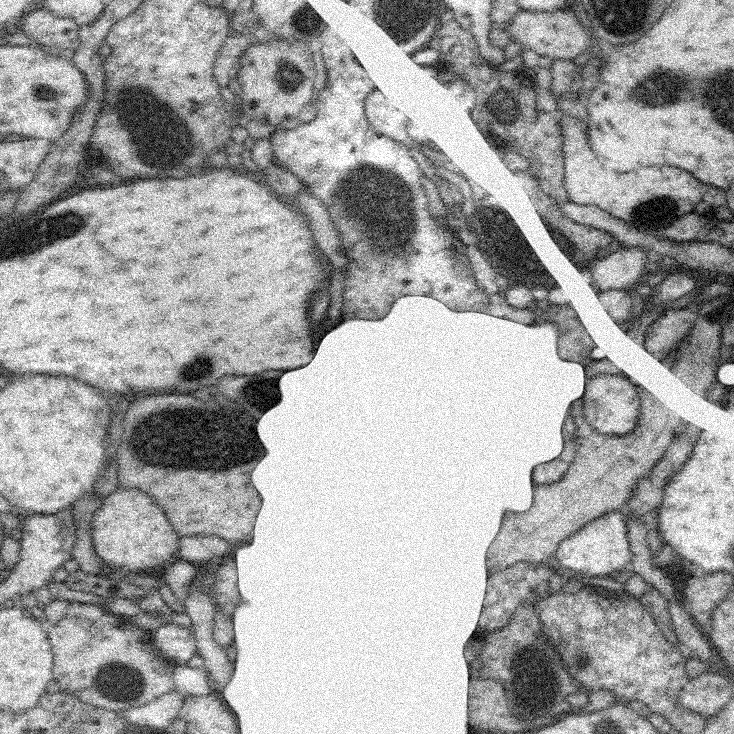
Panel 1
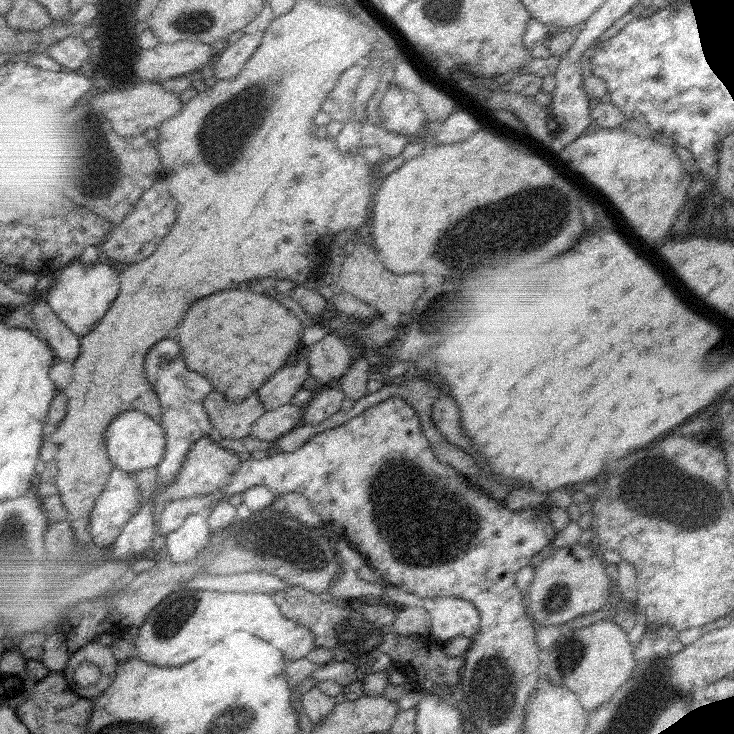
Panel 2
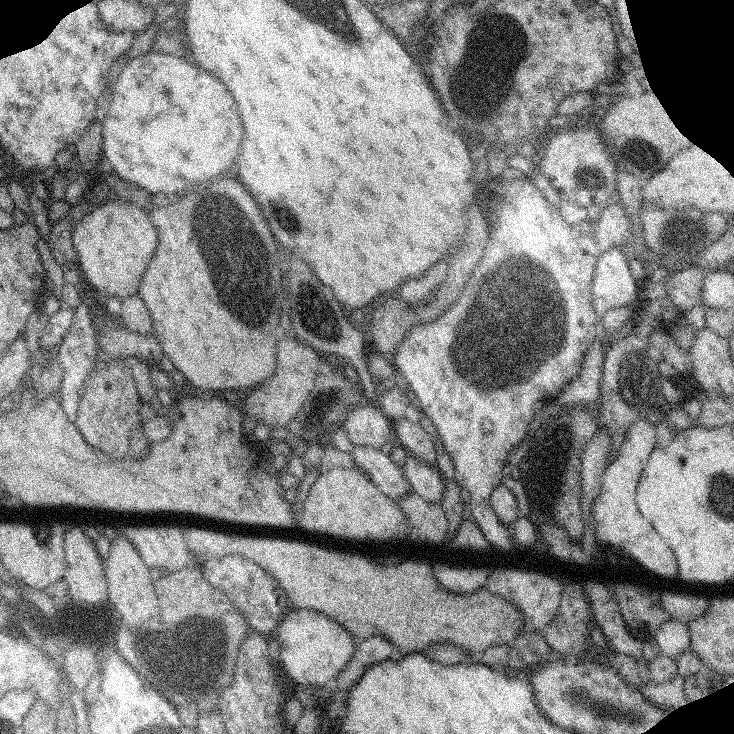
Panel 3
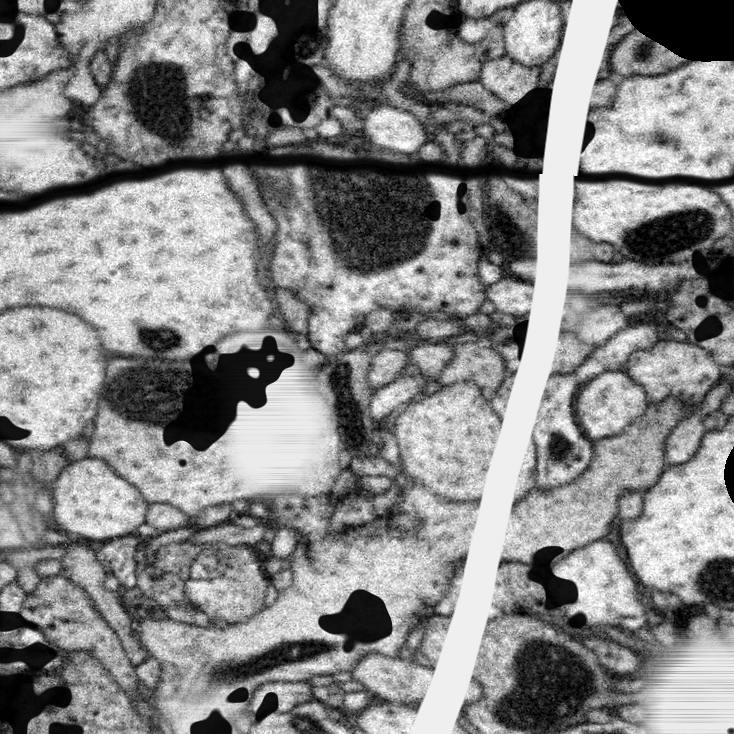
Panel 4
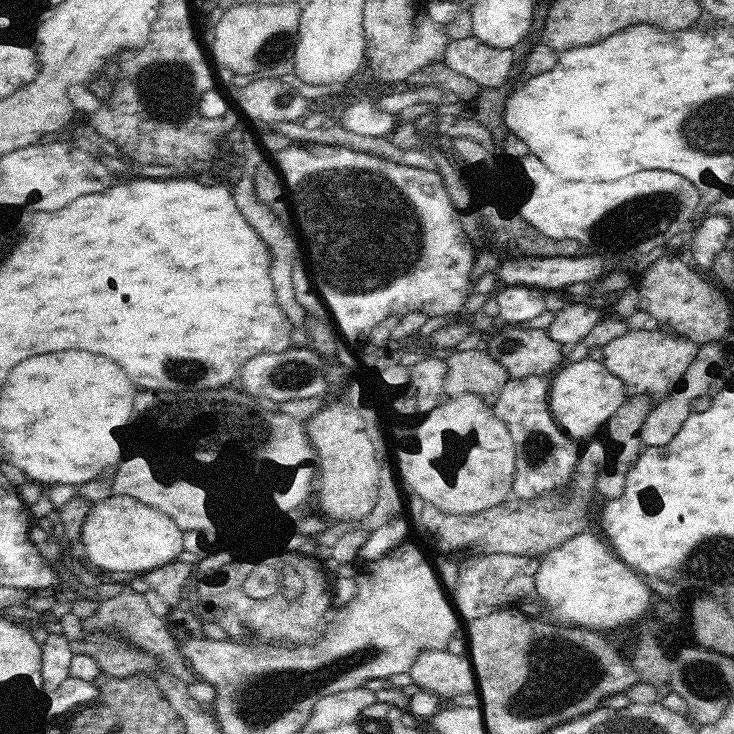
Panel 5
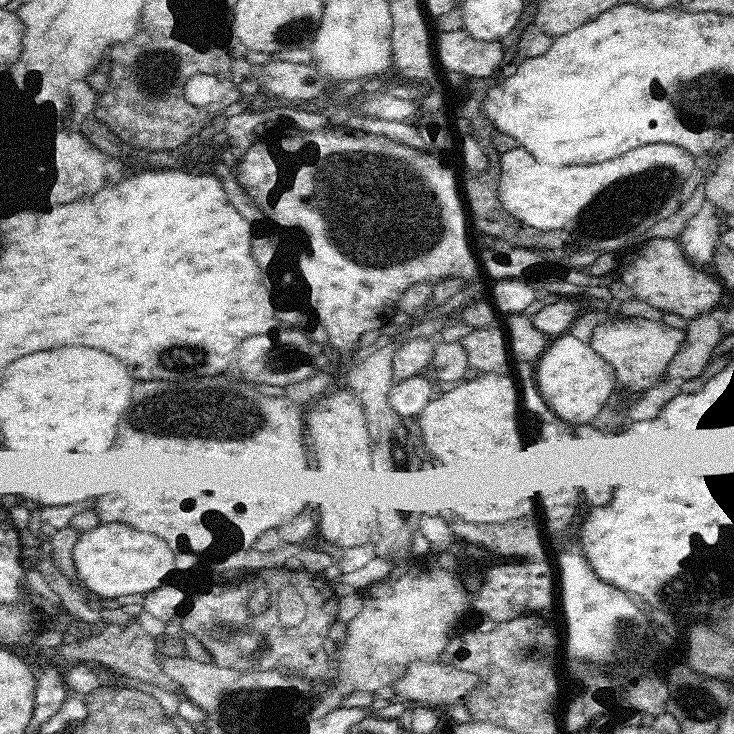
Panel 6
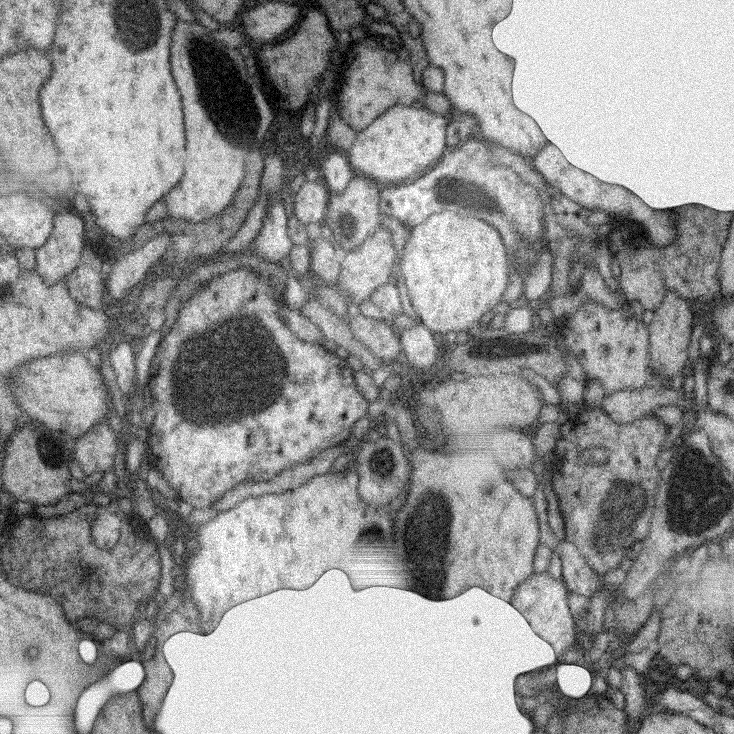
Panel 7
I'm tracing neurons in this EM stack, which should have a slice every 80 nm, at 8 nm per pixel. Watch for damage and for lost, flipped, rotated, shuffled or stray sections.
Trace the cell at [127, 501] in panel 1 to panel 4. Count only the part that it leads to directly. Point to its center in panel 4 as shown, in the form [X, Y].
[91, 501]

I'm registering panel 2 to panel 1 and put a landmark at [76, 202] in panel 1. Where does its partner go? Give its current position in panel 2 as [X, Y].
[713, 386]

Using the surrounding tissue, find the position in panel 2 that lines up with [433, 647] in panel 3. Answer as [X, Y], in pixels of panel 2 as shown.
[65, 408]

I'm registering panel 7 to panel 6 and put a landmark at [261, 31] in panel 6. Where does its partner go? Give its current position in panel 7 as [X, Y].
[46, 474]

